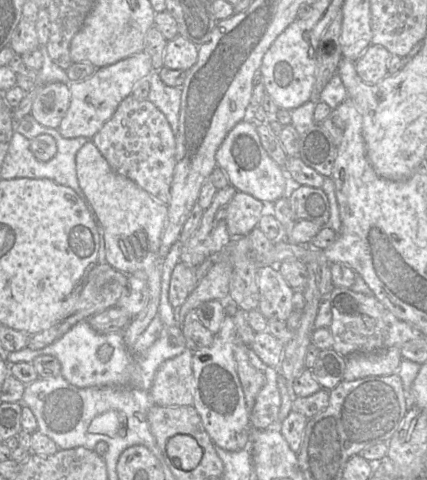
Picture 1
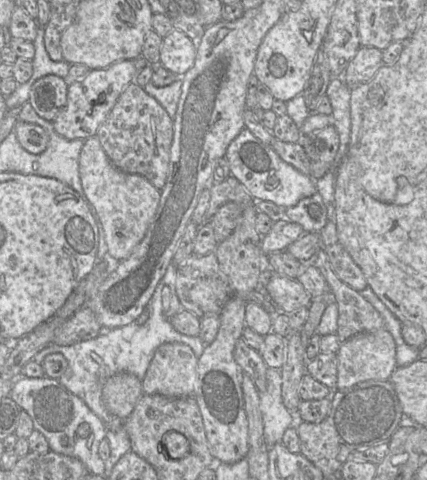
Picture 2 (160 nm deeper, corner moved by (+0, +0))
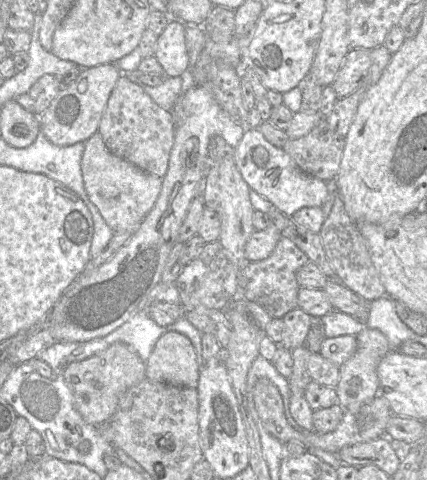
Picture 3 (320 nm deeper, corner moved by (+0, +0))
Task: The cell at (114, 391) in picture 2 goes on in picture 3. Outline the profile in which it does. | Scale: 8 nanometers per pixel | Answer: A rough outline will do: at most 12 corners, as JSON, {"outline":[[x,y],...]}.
{"outline":[[115,342],[68,364],[76,410],[99,426],[146,378],[146,363]]}

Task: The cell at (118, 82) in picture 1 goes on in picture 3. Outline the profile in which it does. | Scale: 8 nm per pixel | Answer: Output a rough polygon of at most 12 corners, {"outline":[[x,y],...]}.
{"outline":[[83,69],[39,116],[54,145],[87,141],[122,72]]}

